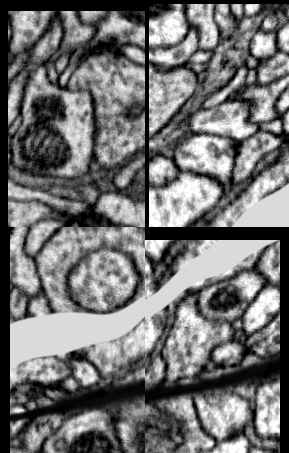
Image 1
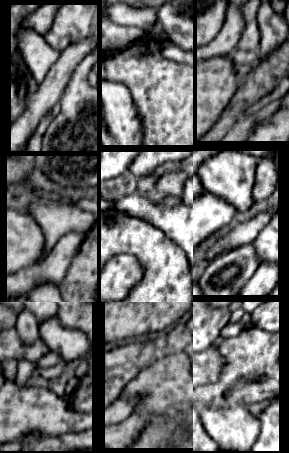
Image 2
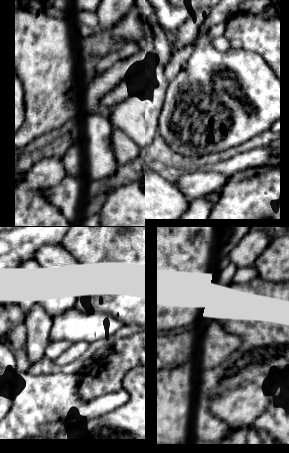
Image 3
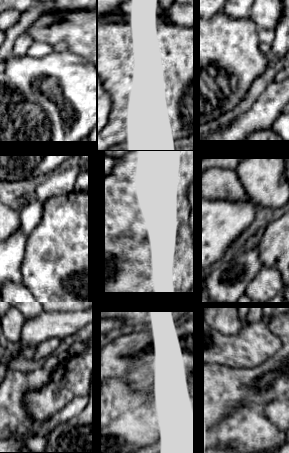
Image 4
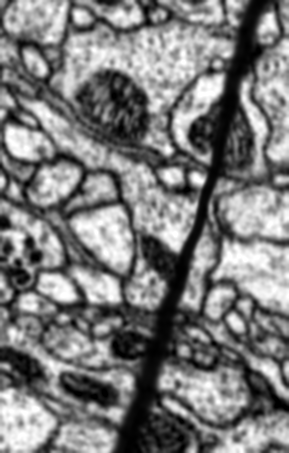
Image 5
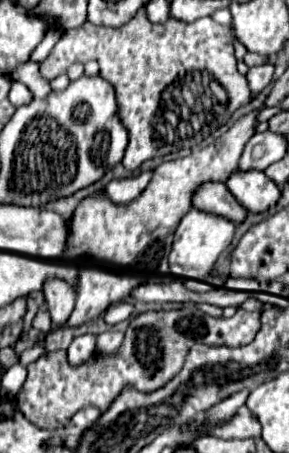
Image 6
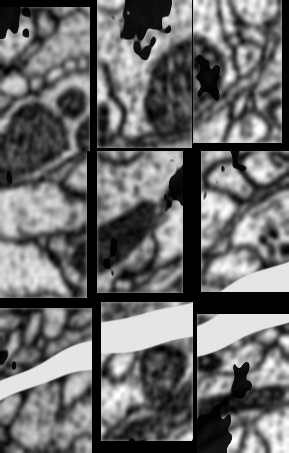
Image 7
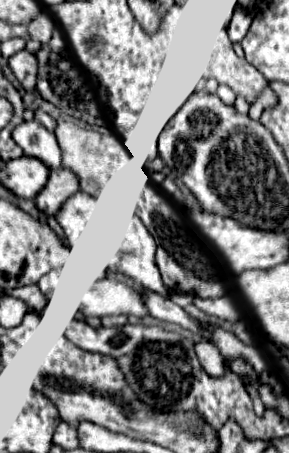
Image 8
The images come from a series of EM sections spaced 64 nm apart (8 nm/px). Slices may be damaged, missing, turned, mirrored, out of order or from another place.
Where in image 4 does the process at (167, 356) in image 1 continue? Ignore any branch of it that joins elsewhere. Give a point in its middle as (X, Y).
(223, 318)

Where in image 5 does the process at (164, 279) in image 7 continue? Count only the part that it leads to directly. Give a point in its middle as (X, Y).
(101, 289)

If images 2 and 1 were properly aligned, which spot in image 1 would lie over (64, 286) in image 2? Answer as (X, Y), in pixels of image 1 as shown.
(40, 267)

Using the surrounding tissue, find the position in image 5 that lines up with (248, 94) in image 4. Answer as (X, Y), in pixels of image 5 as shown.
(77, 110)

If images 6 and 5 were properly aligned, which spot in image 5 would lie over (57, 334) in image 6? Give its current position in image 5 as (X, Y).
(214, 340)

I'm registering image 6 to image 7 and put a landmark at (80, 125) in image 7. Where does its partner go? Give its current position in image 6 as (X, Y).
(88, 142)

